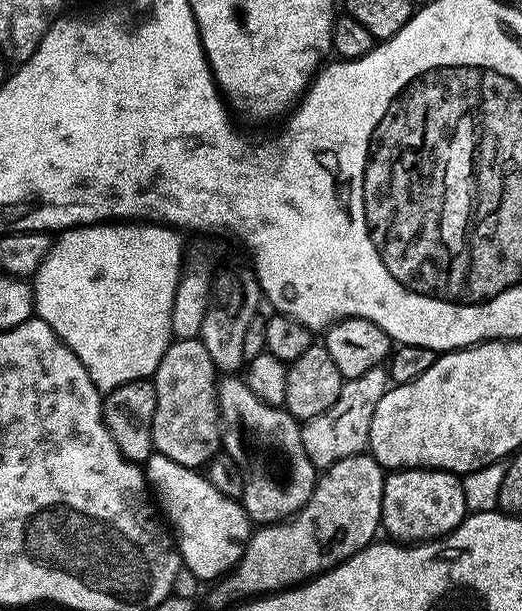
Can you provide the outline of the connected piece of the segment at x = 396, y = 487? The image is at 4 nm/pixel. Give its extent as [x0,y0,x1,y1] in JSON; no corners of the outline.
[383,467,469,545]

